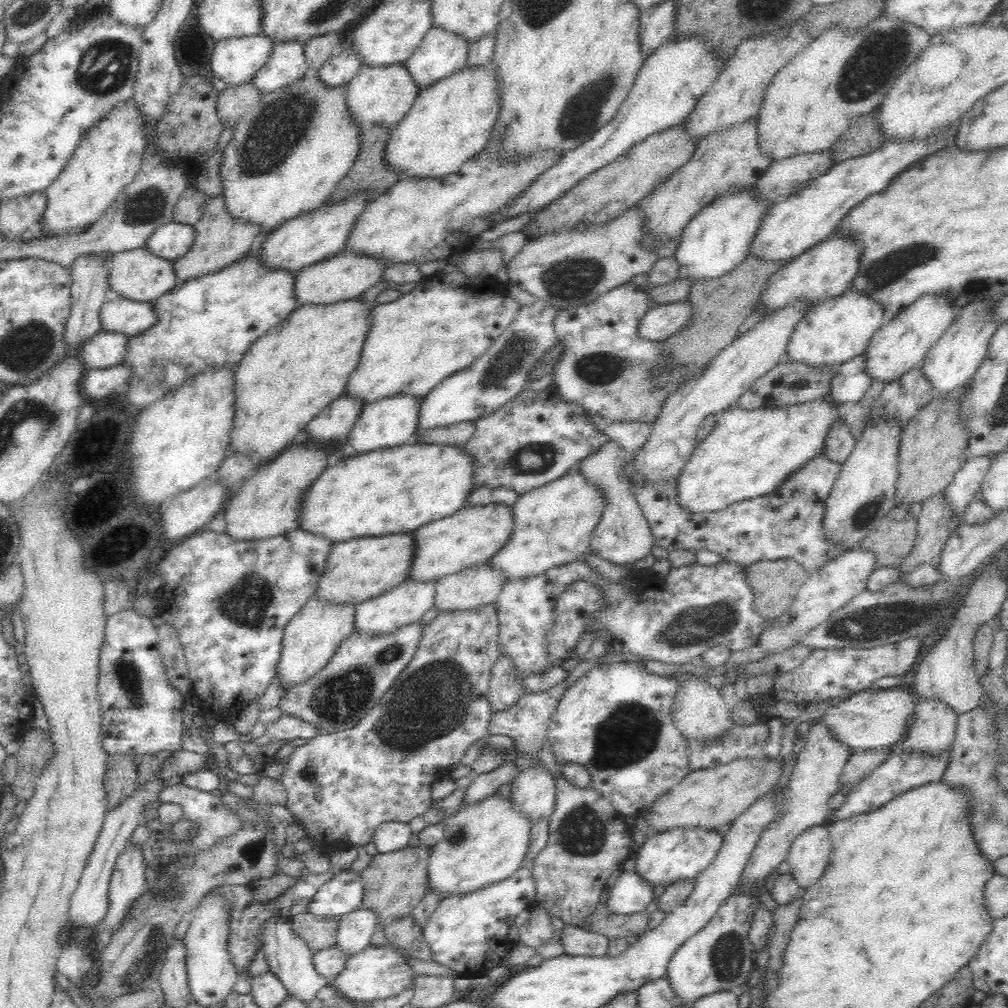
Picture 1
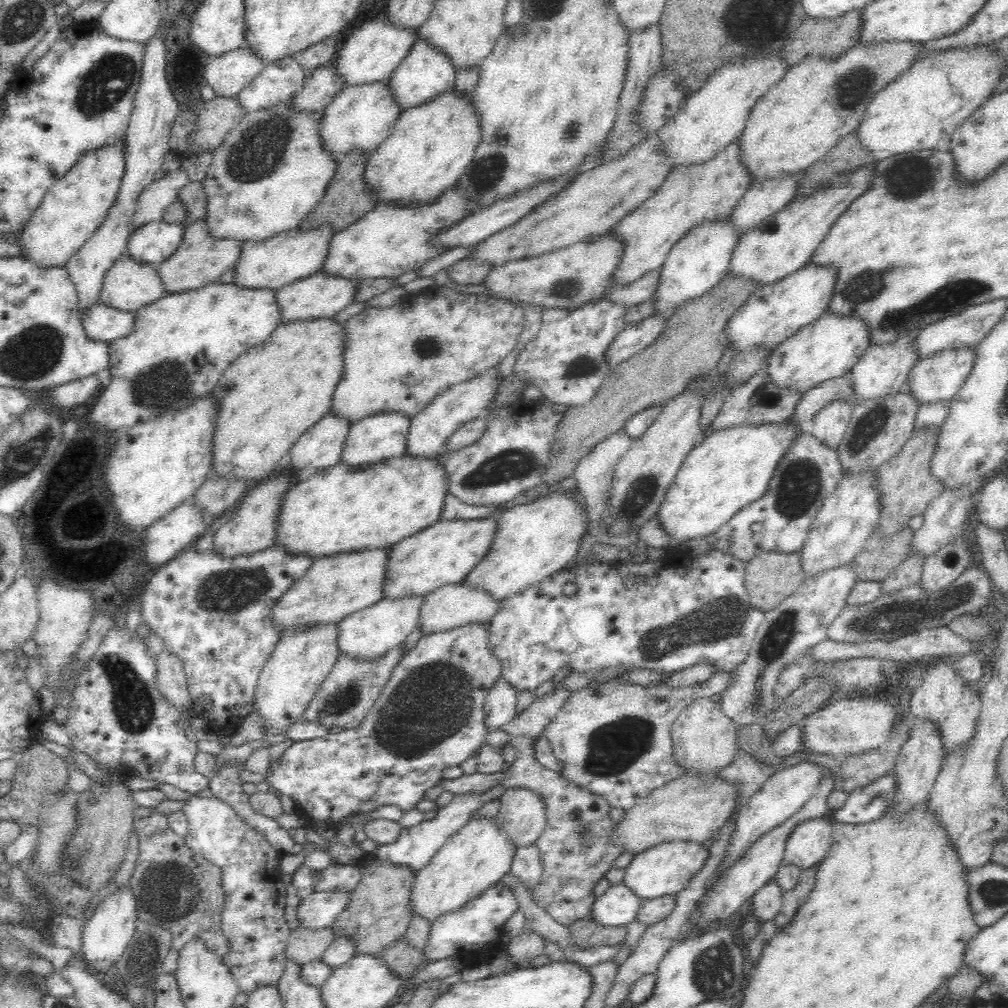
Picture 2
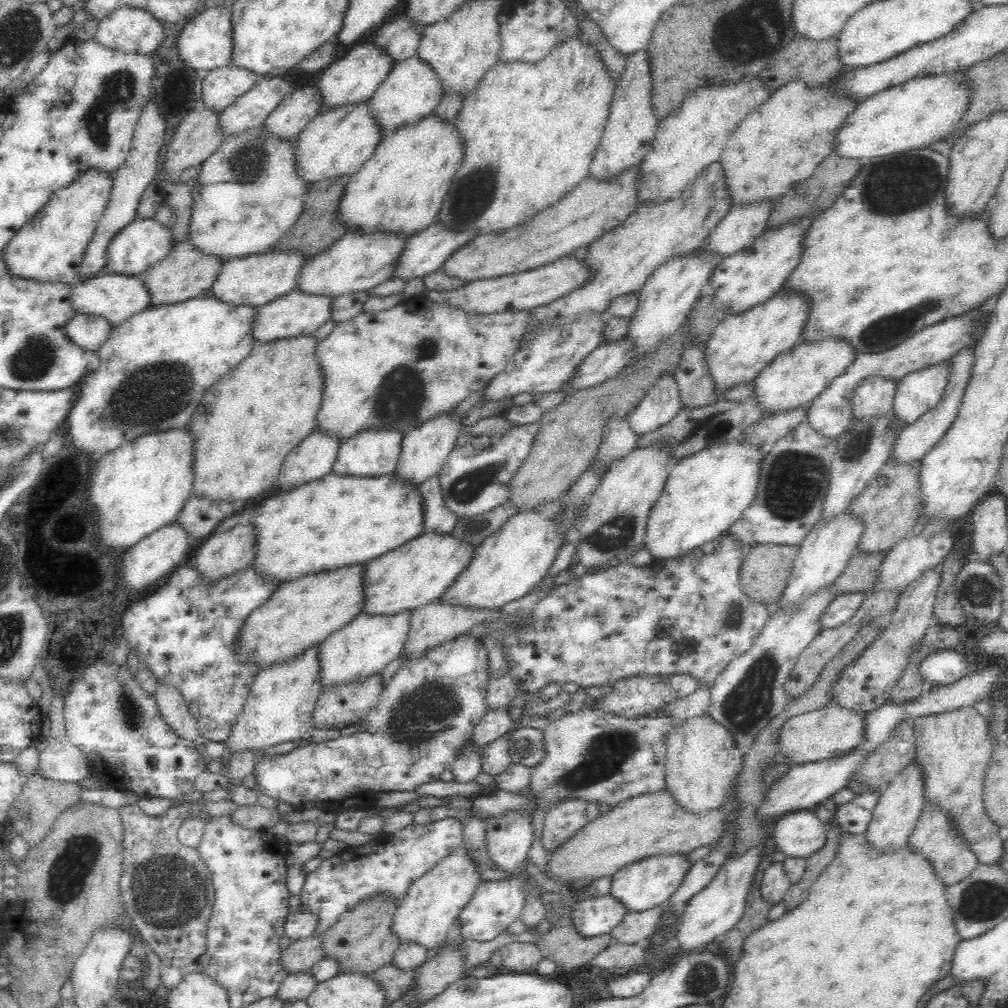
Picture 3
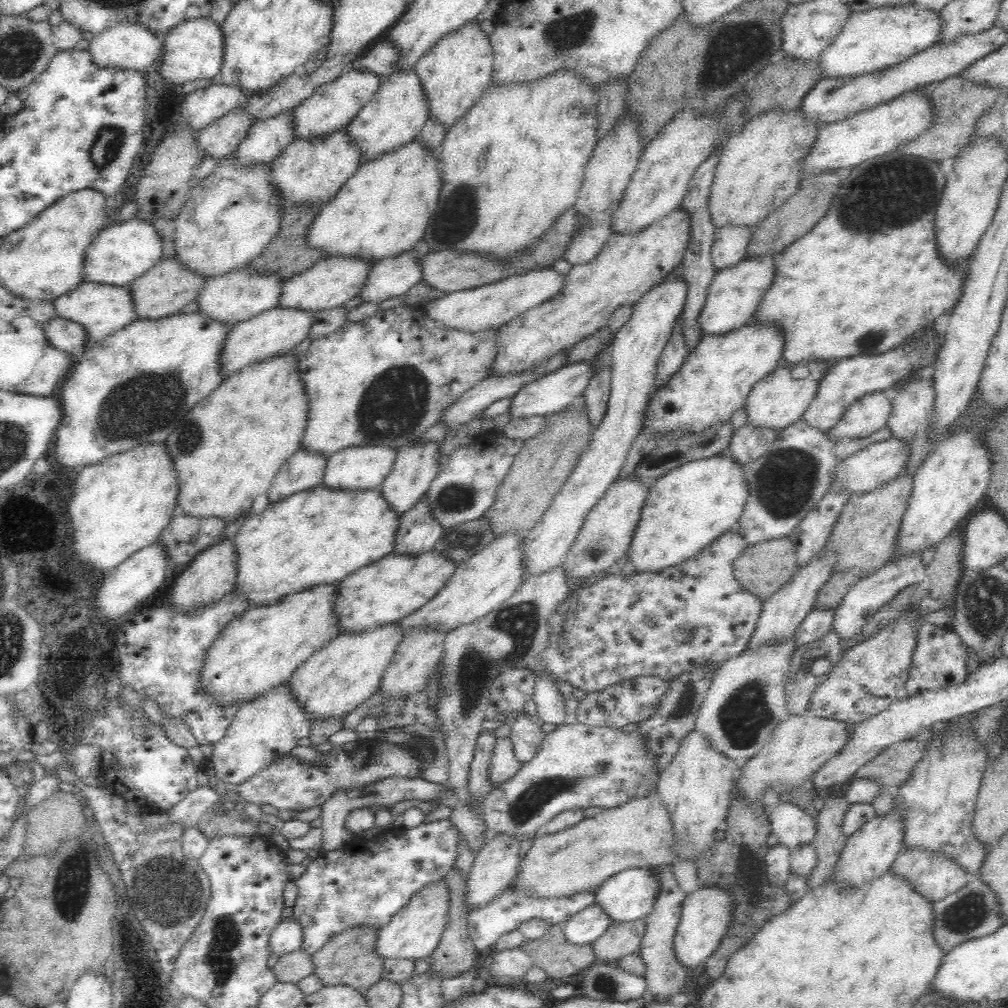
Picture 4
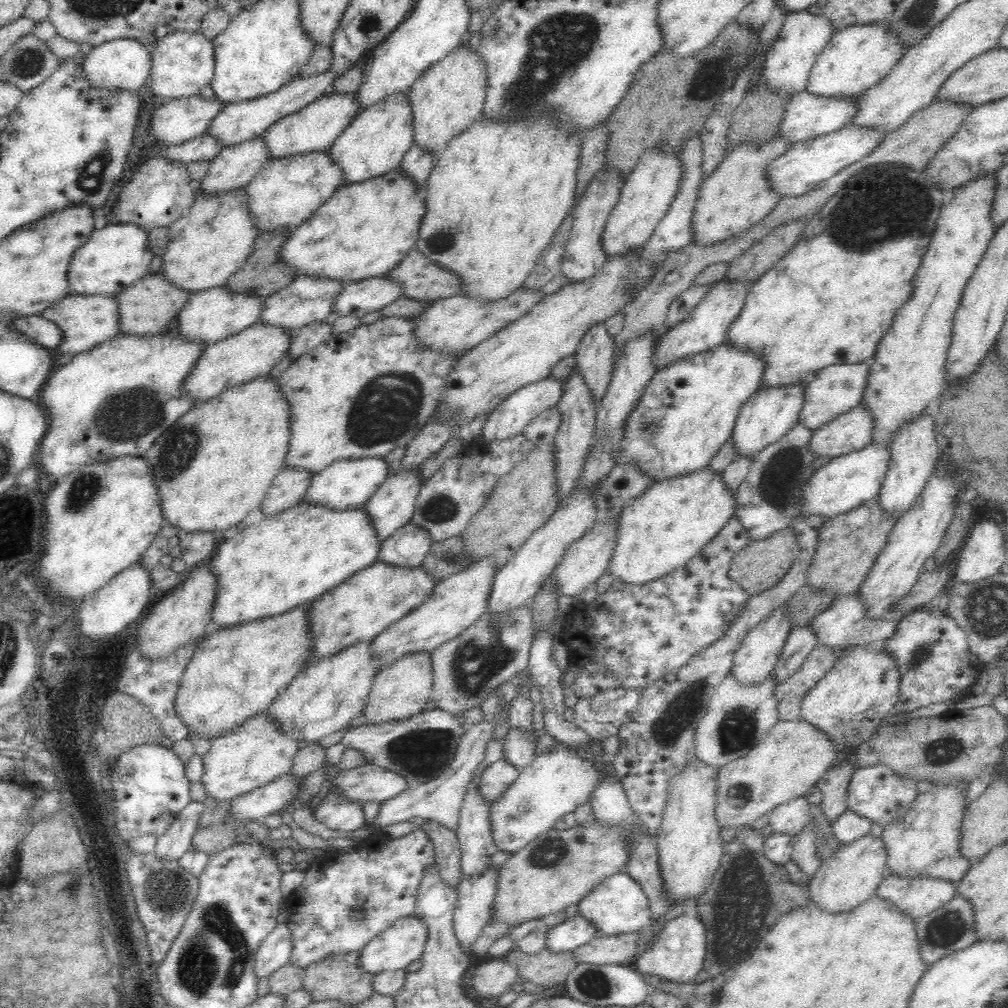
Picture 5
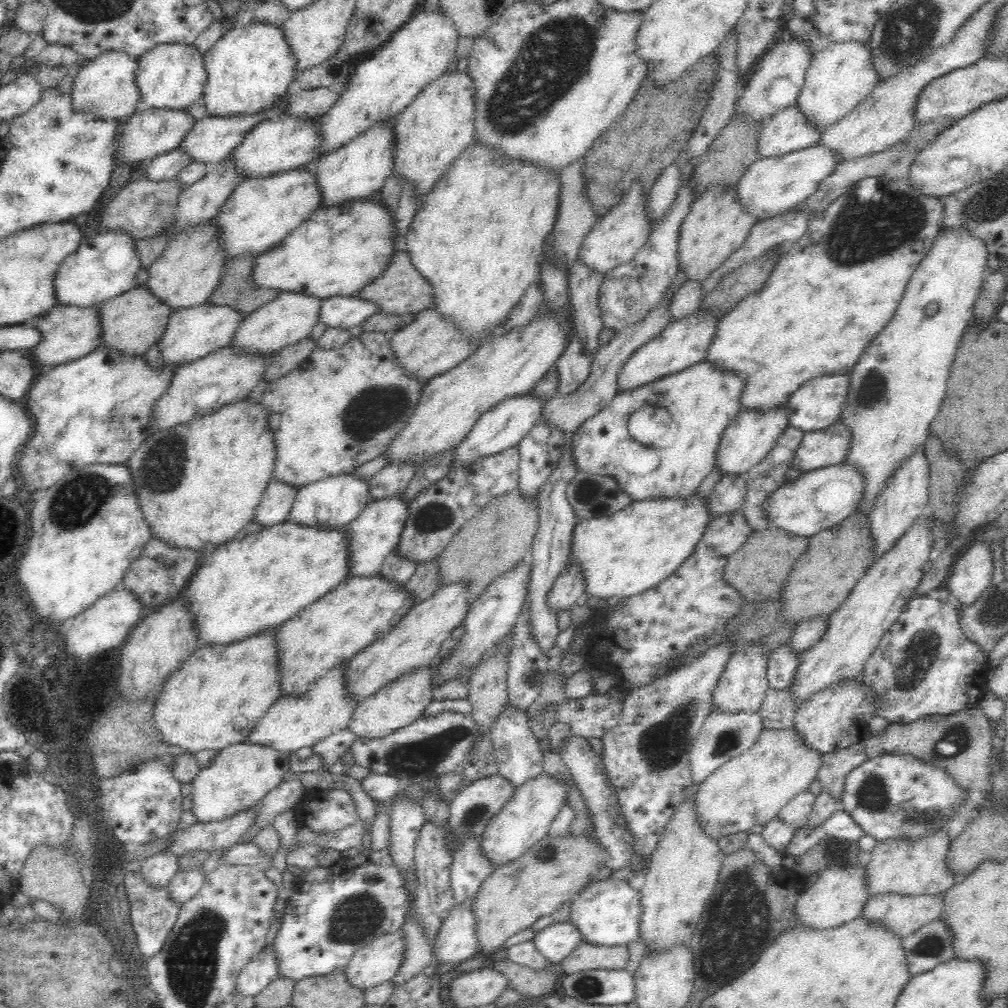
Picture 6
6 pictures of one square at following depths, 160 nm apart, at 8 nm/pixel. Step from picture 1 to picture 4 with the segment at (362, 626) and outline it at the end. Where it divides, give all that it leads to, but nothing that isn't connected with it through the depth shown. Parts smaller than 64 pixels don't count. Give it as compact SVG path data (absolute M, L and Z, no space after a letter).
M397 621L337 634L294 671L288 685L294 689L311 720L348 714L379 690L380 680L404 635L404 627Z

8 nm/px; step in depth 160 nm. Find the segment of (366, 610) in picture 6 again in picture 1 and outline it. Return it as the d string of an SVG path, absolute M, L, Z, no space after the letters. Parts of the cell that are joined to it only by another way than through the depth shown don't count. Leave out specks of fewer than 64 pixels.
M480 504L467 506L444 518L419 526L416 533L416 556L412 560L408 577L418 581L436 579L458 572L470 565L488 561L504 548L514 534L514 511L508 504Z

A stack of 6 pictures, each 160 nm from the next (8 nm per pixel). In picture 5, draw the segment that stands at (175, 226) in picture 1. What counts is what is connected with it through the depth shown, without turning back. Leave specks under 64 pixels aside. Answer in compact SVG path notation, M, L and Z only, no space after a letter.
M108 224L102 230L94 230L84 245L75 250L67 274L69 294L116 296L148 274L154 256L149 232L138 224Z

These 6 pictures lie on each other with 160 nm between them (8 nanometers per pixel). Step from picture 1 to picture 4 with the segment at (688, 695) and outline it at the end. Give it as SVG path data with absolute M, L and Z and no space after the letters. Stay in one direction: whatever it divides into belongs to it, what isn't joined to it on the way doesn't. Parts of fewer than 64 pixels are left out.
M696 729L680 738L673 757L672 762L660 772L656 797L666 805L676 836L681 840L675 860L696 860L700 852L706 852L714 844L714 832L723 826L740 763L731 760L724 751L717 750Z

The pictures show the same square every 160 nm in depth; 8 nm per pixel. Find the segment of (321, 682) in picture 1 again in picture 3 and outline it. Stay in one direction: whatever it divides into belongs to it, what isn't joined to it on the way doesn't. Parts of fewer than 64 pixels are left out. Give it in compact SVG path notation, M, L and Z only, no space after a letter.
M382 671L372 673L363 679L352 679L347 683L332 683L321 690L312 712L313 725L317 728L344 729L359 725L362 720L378 705L379 695L384 688Z

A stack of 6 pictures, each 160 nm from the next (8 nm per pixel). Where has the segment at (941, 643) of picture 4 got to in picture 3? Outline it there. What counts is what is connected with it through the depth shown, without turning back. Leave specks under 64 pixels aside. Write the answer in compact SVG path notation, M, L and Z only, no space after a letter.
M942 649L932 652L920 664L922 680L929 684L950 685L971 674L962 649Z

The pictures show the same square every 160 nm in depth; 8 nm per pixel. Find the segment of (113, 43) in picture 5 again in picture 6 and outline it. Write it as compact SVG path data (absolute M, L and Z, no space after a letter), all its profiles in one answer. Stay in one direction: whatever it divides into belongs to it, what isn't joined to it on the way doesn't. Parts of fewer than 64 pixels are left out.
M108 49L81 63L71 87L76 111L92 111L104 119L134 115L141 107L140 87L136 83L138 60L124 49Z

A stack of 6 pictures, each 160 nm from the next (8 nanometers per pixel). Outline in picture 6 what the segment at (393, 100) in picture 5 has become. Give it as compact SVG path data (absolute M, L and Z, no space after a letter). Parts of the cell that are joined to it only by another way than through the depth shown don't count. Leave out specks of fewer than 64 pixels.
M376 121L333 151L322 153L313 162L313 171L318 177L318 183L322 185L323 198L320 205L335 205L378 194L384 181L393 175L396 144L398 139L394 121Z

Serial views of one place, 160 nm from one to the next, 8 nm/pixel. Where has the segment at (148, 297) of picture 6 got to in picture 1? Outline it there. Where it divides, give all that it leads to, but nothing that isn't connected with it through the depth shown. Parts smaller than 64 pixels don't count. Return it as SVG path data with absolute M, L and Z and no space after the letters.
M220 194L208 199L208 204L204 209L203 216L194 226L196 232L196 240L193 250L186 257L175 262L176 276L180 282L196 278L209 272L216 272L224 268L236 260L244 257L251 252L251 246L256 236L259 236L261 225L256 221L241 220L235 218L228 205L226 205L226 197Z

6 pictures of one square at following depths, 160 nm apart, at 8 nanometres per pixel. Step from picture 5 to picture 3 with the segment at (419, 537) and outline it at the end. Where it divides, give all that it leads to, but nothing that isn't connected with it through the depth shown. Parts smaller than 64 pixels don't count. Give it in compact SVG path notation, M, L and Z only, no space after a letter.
M434 473L420 484L420 491L424 497L424 533L451 532L460 518L456 511L450 510L444 501L440 488L439 473Z

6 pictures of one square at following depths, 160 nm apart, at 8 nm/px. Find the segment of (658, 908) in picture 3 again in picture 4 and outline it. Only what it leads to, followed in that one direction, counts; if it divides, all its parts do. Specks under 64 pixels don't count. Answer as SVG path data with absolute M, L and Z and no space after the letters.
M646 917L636 920L613 922L598 940L592 942L600 962L610 962L625 954L640 950L646 932Z

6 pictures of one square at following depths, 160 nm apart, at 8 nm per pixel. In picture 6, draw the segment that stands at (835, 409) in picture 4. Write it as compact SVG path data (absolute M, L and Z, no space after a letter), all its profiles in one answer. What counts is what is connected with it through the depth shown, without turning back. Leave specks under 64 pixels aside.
M824 373L807 380L800 385L787 400L790 411L790 427L799 428L804 432L817 431L840 421L842 408L848 402L852 377L849 373Z

